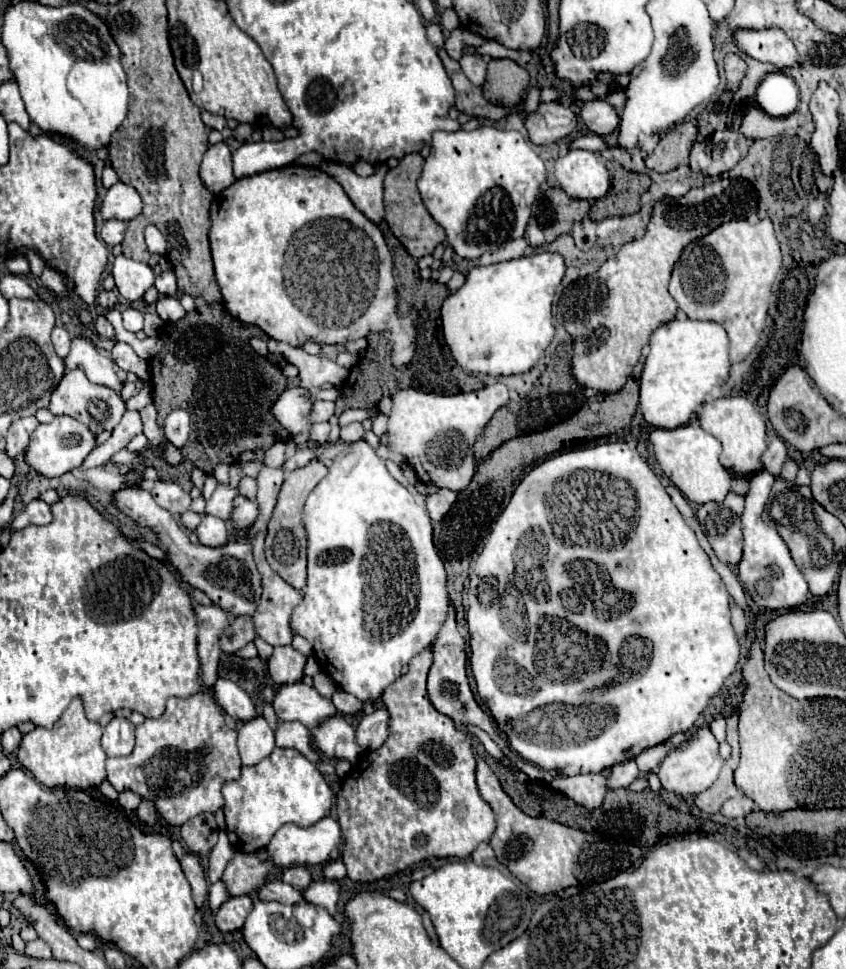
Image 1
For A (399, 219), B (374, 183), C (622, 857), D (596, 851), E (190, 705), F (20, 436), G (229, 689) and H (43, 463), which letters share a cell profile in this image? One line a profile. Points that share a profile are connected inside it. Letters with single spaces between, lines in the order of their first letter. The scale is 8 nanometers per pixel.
A
B
C D
E
F
G
H

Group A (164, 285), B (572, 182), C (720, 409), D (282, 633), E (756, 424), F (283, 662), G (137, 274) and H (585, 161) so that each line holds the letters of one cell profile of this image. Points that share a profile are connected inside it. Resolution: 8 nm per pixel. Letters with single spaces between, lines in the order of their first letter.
A
B H
C E
D
F
G

